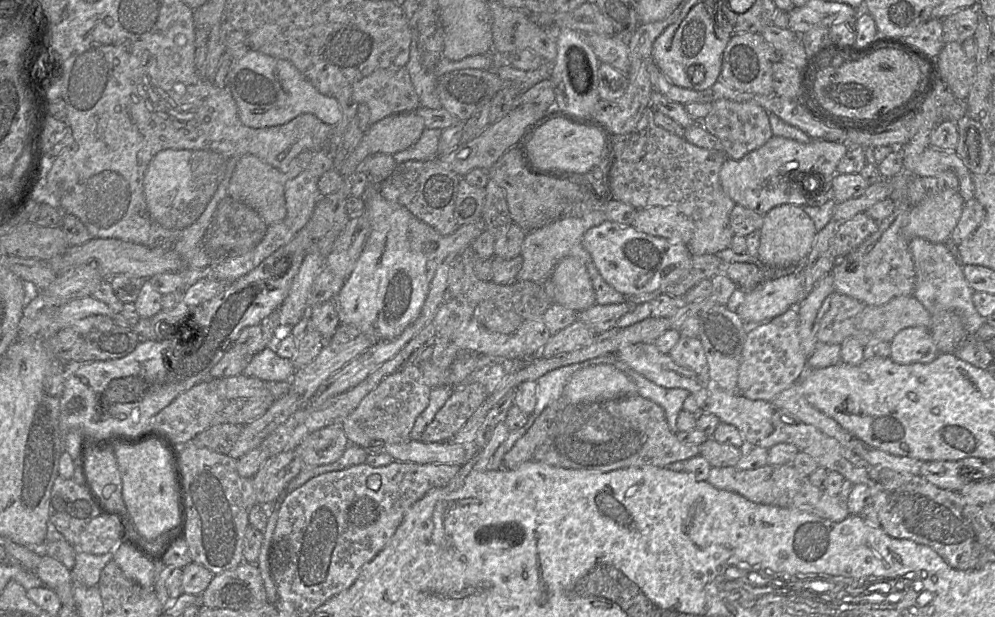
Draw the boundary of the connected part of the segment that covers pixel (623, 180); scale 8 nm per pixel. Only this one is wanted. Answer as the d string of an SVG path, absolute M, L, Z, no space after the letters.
M648 106L642 113L633 130L637 140L626 146L620 156L615 156L610 172L609 188L604 193L605 199L613 199L629 204L636 209L653 206L671 207L686 216L693 225L693 235L688 249L692 255L715 254L730 247L733 231L729 217L736 203L724 192L719 172L727 159L725 151L709 150L689 143L656 125L653 109Z

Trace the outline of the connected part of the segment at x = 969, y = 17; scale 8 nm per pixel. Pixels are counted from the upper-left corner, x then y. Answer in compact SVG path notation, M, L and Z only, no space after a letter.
M967 7L955 11L942 19L944 43L958 42L962 44L967 38L973 37L979 23L977 7Z

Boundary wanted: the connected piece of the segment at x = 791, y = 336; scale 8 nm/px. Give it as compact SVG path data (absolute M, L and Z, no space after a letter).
M796 308L757 325L747 325L740 367L738 392L750 400L771 401L777 394L800 380L808 367L799 338L799 318Z

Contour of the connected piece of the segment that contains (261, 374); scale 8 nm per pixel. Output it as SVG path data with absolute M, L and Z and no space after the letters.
M266 347L251 357L243 374L264 381L290 381L295 372L291 360L278 356Z

